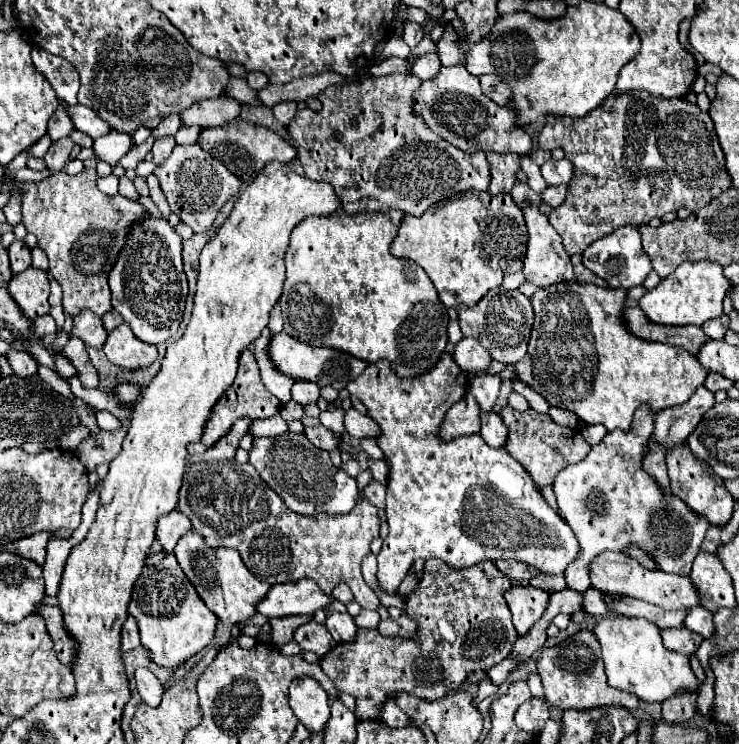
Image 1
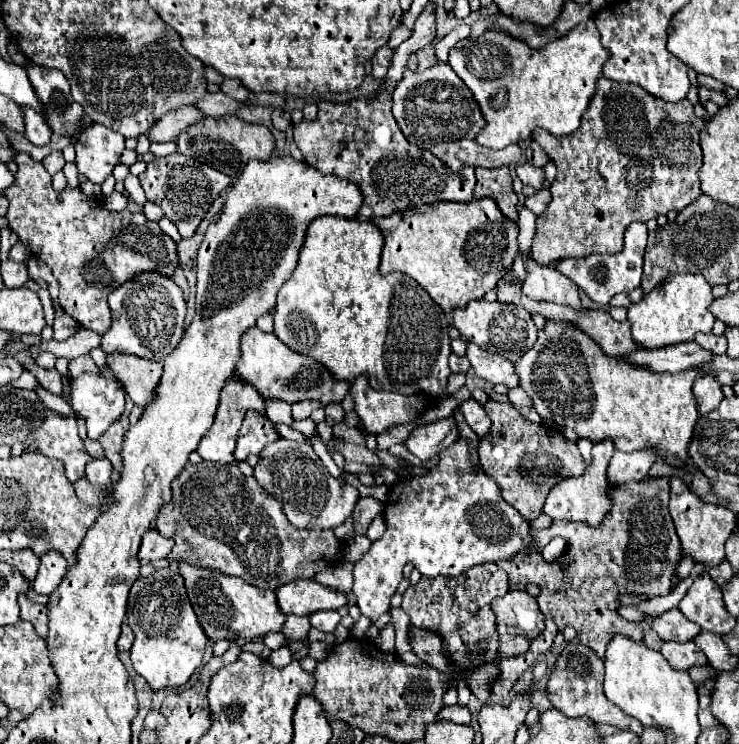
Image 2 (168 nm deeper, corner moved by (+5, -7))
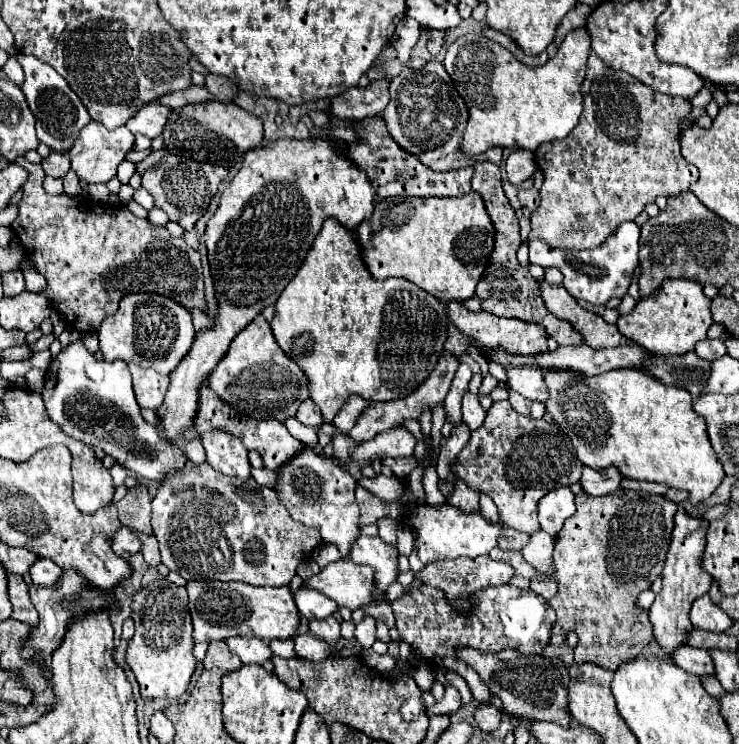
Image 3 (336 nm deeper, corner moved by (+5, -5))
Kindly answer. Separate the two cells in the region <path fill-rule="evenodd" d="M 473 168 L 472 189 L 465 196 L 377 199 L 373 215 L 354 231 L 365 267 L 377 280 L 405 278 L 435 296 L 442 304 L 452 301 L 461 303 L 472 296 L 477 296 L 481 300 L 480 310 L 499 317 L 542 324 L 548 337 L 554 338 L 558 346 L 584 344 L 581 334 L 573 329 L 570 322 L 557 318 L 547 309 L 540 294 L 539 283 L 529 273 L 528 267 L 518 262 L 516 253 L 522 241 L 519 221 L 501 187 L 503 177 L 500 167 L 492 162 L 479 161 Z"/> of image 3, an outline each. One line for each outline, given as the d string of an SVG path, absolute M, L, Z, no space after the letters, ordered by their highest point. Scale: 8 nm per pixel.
M479 161L473 166L471 186L474 192L483 199L483 204L495 227L494 246L489 256L486 269L477 283L475 296L481 300L481 309L488 314L505 318L517 318L528 323L539 323L545 327L548 337L554 338L558 346L571 346L584 344L581 334L573 329L570 322L557 318L547 309L540 294L539 283L529 273L528 267L518 262L516 253L520 242L520 227L515 210L509 205L507 197L501 187L502 174L499 166L492 162Z
M471 189L461 197L389 197L377 199L373 215L357 227L354 234L361 248L361 259L373 278L386 280L402 277L425 292L435 296L439 303L461 303L475 296L477 283L486 269L494 246L495 227L477 192Z

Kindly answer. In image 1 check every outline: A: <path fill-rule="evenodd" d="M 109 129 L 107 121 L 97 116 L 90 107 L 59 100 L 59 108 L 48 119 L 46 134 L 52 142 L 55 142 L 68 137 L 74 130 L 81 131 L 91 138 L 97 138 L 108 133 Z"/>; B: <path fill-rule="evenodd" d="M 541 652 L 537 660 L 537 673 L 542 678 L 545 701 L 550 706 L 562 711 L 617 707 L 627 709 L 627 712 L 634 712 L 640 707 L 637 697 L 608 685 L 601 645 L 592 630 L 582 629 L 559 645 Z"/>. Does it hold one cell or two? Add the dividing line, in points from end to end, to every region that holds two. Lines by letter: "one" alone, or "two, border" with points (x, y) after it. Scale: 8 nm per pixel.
A: two, border (59, 108), (63, 109), (75, 129)
B: one

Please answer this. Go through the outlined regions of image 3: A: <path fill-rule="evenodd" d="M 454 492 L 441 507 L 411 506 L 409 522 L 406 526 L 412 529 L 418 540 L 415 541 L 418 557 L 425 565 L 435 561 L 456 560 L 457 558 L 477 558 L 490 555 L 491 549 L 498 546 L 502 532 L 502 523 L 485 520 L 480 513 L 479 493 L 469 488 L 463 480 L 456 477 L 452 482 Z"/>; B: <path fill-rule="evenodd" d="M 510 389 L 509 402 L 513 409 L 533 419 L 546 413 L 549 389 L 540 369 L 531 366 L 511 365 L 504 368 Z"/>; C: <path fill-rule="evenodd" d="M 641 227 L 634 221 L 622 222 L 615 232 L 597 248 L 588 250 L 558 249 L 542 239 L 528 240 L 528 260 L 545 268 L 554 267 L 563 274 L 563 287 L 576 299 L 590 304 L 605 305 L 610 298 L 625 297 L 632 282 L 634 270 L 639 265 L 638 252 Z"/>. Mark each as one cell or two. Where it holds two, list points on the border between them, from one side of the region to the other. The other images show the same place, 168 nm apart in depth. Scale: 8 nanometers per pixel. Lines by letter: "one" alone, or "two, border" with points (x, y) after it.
A: two, border (446, 503), (448, 502), (464, 511), (479, 511)
B: two, border (510, 391), (516, 391), (528, 399), (543, 403)
C: one

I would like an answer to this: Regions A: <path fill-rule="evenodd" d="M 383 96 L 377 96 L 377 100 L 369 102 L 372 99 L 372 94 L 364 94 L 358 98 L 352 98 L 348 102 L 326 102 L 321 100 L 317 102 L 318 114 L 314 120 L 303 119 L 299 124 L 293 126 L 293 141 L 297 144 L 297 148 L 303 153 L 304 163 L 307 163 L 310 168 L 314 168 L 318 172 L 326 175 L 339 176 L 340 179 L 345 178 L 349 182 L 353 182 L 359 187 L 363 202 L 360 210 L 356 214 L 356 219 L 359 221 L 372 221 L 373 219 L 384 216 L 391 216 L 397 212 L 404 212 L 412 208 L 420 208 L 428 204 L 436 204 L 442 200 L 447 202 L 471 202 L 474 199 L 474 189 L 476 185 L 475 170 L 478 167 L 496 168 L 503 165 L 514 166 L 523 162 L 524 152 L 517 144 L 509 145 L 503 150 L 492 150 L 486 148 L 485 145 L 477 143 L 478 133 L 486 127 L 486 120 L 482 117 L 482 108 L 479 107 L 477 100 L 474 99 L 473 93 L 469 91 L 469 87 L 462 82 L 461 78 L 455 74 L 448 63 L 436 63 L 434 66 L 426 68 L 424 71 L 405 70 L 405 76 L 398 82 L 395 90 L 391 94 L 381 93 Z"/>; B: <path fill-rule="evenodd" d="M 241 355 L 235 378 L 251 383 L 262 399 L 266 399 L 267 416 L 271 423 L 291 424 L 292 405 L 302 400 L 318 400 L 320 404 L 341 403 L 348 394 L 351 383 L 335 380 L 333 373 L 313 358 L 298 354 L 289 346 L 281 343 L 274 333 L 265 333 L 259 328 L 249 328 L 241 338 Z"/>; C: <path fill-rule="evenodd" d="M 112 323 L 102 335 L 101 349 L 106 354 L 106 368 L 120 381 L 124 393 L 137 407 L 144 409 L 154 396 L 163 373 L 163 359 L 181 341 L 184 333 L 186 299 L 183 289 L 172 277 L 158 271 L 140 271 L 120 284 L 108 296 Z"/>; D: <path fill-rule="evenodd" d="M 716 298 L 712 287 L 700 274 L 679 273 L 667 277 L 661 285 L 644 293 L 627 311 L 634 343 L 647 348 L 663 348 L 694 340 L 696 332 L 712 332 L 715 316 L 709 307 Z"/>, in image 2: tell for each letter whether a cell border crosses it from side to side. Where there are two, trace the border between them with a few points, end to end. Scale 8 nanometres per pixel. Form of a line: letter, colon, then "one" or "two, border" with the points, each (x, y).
A: two, border (391, 93), (392, 116), (412, 143), (430, 151), (454, 171), (468, 165), (475, 168)
B: two, border (266, 399), (284, 399), (291, 405)
C: two, border (106, 355), (110, 353), (123, 353), (161, 361)
D: one

